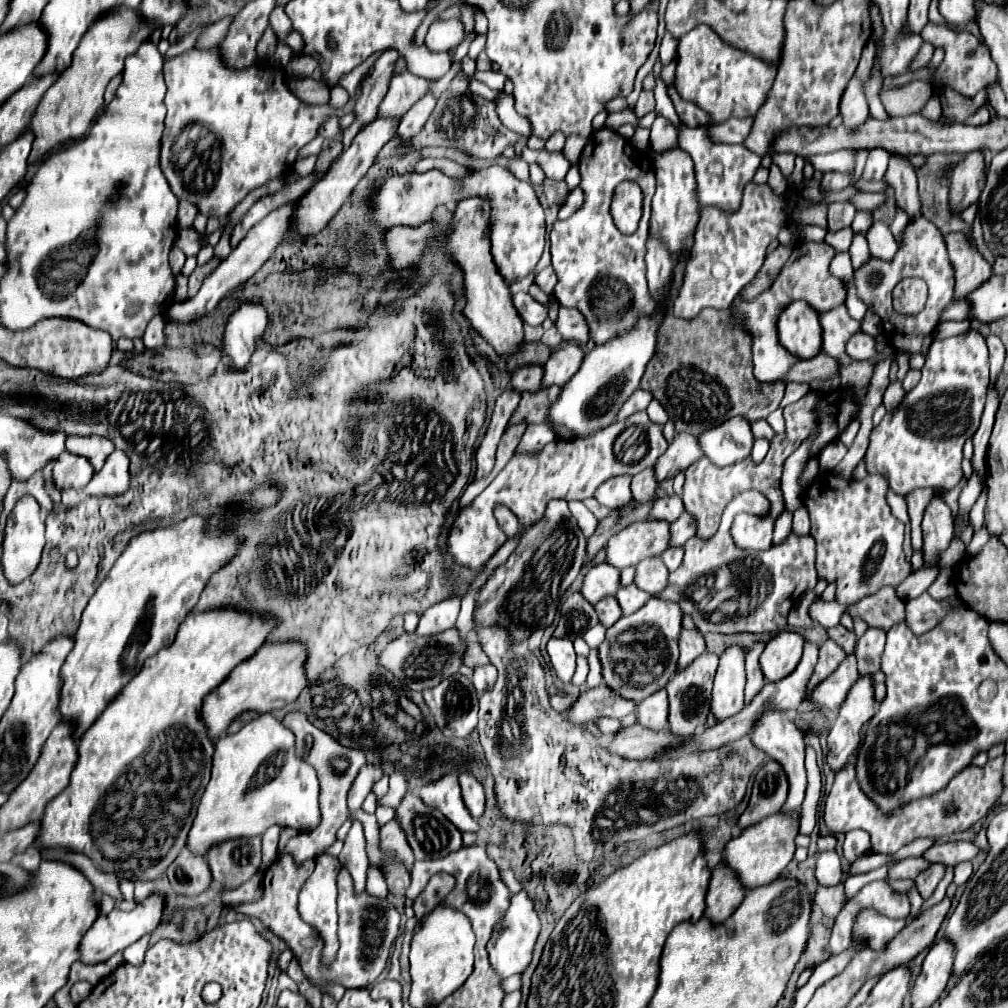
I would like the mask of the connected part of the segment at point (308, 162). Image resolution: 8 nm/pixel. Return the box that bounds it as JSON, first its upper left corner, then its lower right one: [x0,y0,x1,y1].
[292,156,318,178]

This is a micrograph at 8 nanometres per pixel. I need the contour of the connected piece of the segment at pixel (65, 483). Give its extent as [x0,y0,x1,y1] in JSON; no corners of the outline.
[54,450,94,490]

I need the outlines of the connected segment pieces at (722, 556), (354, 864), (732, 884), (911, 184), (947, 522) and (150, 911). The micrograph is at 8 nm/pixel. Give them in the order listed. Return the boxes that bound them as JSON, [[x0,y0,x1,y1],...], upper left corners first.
[[658,502,746,632],[338,821,368,896],[704,864,746,924],[884,152,920,218],[922,496,954,568],[78,894,164,964]]

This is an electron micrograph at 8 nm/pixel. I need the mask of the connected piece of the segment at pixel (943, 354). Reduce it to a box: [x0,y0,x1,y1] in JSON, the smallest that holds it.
[864,330,988,494]

